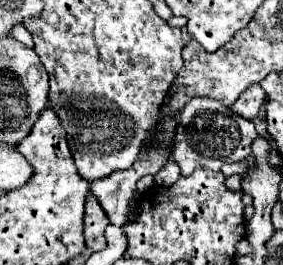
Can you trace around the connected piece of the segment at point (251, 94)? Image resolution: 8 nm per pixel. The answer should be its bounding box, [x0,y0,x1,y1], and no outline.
[230,84,266,120]

